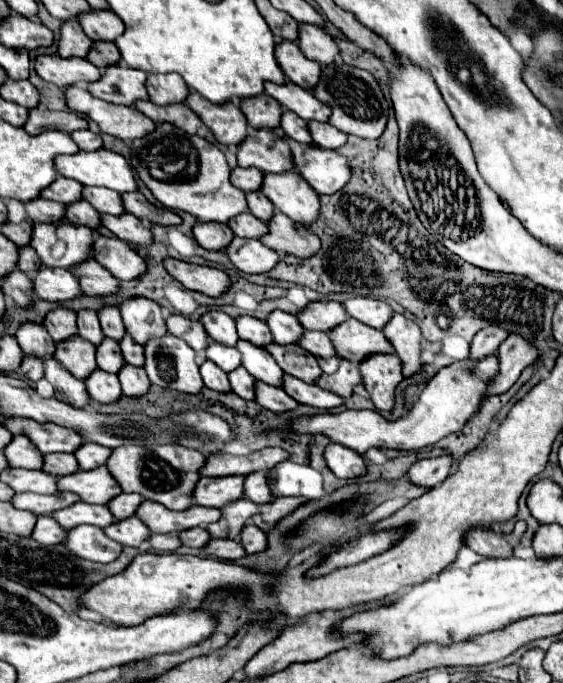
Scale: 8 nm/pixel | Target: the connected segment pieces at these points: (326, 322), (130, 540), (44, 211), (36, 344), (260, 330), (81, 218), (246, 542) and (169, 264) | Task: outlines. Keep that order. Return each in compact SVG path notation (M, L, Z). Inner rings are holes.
M310 302L304 310L296 314L298 322L306 330L322 330L328 332L334 326L342 324L346 320L346 310L340 302Z
M130 516L126 520L116 520L112 526L102 528L102 532L106 532L108 538L124 546L140 546L150 536L150 530L136 516Z
M46 198L30 200L30 204L24 204L24 208L30 222L58 222L64 216L64 204L54 204Z
M24 322L18 326L16 330L16 340L20 344L20 348L24 350L24 354L32 354L32 356L52 356L54 352L54 340L50 340L50 334L46 332L44 324L38 322Z
M238 316L236 328L238 328L238 336L242 340L250 340L256 346L266 346L272 342L272 334L270 334L268 324L264 320L254 318L254 316Z
M78 200L78 204L68 204L66 218L74 224L84 224L90 228L100 226L100 214L86 200Z
M248 524L240 532L240 544L244 546L244 550L248 554L254 554L254 552L260 552L266 548L266 536L260 528L256 528L254 524Z
M166 258L162 264L172 278L184 284L184 288L204 292L208 296L220 296L230 284L226 272L218 268L190 264L190 262L176 260L176 258Z

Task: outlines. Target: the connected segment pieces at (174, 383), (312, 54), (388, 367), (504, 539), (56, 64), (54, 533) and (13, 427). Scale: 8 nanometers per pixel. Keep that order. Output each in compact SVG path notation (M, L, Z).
M170 332L160 338L150 338L144 344L144 352L144 370L152 384L190 394L200 392L200 388L204 386L194 350Z
M300 24L298 26L298 46L302 54L320 64L330 64L338 56L338 46L328 32L324 32L316 24Z
M374 354L358 364L362 384L378 410L392 410L394 390L402 380L402 362L394 354Z
M478 528L472 530L466 536L466 546L470 546L474 552L486 556L486 558L508 558L514 556L514 548L508 546L508 536L490 528Z
M40 54L34 60L34 70L46 82L56 84L58 88L66 88L78 82L92 82L98 80L102 70L88 62L86 58L62 58L58 54Z
M38 516L32 538L38 540L40 544L58 544L66 536L66 530L58 526L58 522L50 516Z
M6 418L2 420L6 428L14 434L24 434L30 436L34 446L42 452L74 452L84 440L78 436L78 432L70 428L60 428L56 424L38 424L34 420L22 420L22 418Z

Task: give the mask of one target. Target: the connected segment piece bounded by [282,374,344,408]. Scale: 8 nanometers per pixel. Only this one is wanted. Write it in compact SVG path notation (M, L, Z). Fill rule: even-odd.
M282 376L282 388L300 404L310 404L316 408L334 408L340 406L344 400L328 390L322 390L316 384L306 384L294 376Z

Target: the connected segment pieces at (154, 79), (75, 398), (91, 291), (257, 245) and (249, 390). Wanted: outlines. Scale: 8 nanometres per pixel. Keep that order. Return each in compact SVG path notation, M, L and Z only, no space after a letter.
M150 74L146 78L146 90L150 92L150 100L154 104L172 104L172 102L184 102L188 96L188 88L186 82L182 80L182 76L174 76L172 74Z
M54 358L44 360L44 376L54 386L54 390L56 390L54 396L56 398L60 398L62 402L74 404L76 408L88 406L90 396L86 394L84 382L74 378L58 360L54 360Z
M86 260L86 264L70 268L70 272L78 278L82 292L88 296L106 296L116 292L116 288L120 286L120 282L96 260Z
M234 238L230 246L224 250L230 262L246 274L262 274L274 268L278 262L278 254L266 248L260 240L238 240Z
M238 368L234 372L228 372L228 380L232 386L232 392L236 392L244 400L254 400L254 378L246 372L246 368Z

